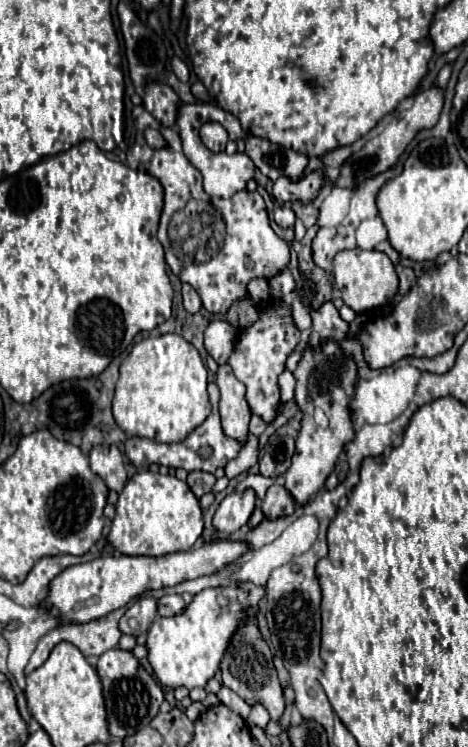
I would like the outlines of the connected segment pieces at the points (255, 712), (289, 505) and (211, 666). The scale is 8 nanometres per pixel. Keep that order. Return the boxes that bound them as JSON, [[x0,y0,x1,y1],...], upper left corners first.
[[247,704,271,730],[261,484,295,520],[147,586,247,688]]

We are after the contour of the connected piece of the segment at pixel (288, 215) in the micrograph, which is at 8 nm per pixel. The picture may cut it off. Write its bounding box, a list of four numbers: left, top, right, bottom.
[273,204,295,228]

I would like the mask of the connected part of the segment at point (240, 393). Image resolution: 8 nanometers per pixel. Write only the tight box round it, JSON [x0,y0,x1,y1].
[217,364,249,446]

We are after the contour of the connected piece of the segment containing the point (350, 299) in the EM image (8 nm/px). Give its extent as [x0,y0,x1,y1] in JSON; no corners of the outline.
[333,250,399,314]

